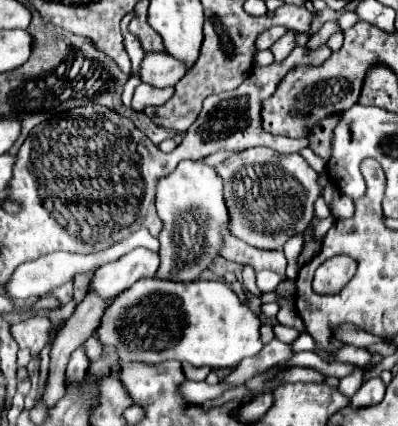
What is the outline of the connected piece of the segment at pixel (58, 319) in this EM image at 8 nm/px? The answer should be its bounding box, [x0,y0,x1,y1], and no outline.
[50,299,76,325]

